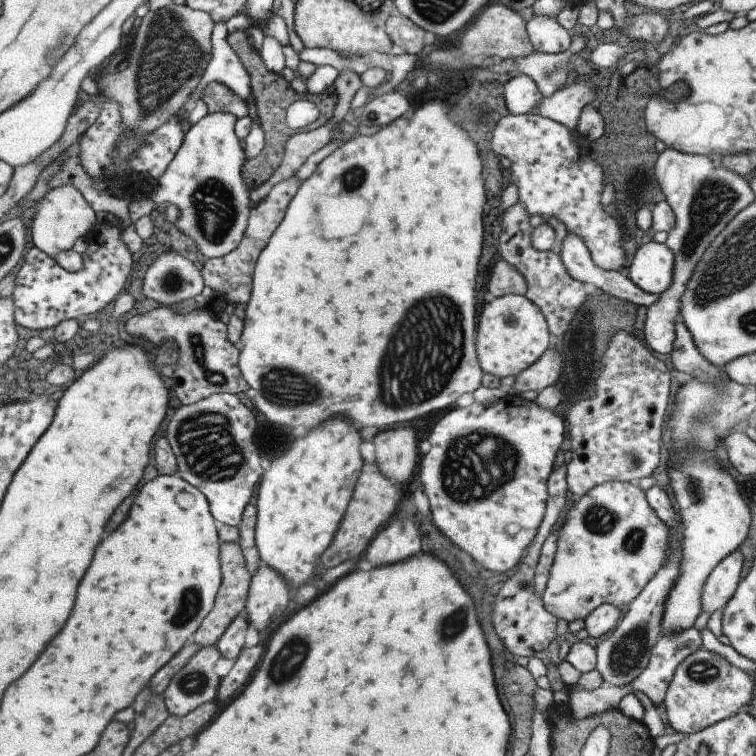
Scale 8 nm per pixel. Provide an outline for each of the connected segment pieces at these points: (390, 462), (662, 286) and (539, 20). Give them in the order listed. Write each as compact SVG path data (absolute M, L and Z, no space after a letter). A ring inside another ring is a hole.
M387 428L381 430L373 440L375 462L387 478L395 482L409 482L419 464L419 444L413 428Z
M649 241L636 250L627 270L637 286L661 295L674 281L675 266L676 254L666 242Z
M533 16L528 22L531 40L537 51L549 55L558 55L570 49L573 34L559 22L555 16Z

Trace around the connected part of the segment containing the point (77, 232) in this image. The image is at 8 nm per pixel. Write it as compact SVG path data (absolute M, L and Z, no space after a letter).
M75 185L49 189L36 206L31 229L33 244L53 258L56 254L71 250L73 244L89 230L99 229L95 210Z

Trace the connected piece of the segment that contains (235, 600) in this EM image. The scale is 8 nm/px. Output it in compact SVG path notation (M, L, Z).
M222 543L222 588L219 589L213 610L205 617L199 630L195 632L192 641L199 643L202 647L212 647L219 642L225 634L229 625L241 614L245 613L250 586L254 575L247 566L246 556L243 554L243 547L239 543Z

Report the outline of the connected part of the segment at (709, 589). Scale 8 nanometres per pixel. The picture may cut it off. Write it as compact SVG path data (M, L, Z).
M738 549L728 554L715 565L713 572L706 578L700 603L703 610L711 614L714 610L724 608L724 604L733 596L739 578L741 578L741 561L743 557Z

